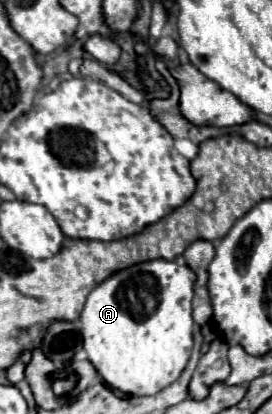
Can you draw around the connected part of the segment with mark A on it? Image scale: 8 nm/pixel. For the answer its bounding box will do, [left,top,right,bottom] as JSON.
[81,259,195,397]

